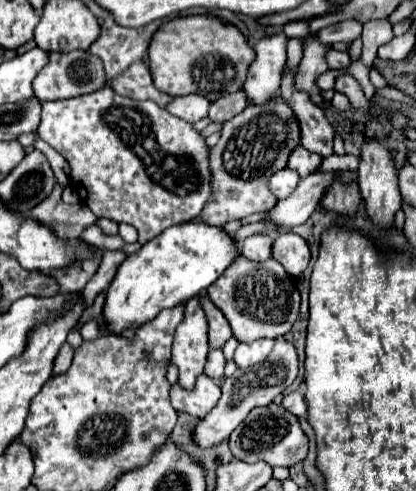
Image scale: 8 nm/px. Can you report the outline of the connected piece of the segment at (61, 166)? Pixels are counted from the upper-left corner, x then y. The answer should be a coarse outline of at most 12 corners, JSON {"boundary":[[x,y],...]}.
{"boundary":[[34,132],[34,147],[43,152],[58,183],[68,185],[70,167],[65,158]]}

